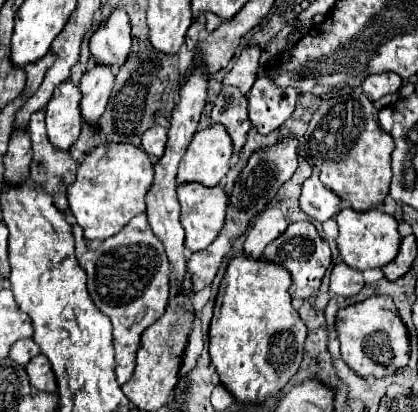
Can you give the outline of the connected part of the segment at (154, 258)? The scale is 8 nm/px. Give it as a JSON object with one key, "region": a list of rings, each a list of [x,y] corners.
{"region":[[[135,216],[119,234],[107,240],[85,240],[83,230],[73,224],[75,236],[75,256],[79,266],[87,272],[89,294],[95,306],[109,316],[113,324],[113,344],[117,362],[117,384],[125,384],[135,370],[135,356],[139,348],[139,338],[145,328],[149,328],[163,312],[169,300],[169,262],[163,244],[155,238],[147,216]]]}

